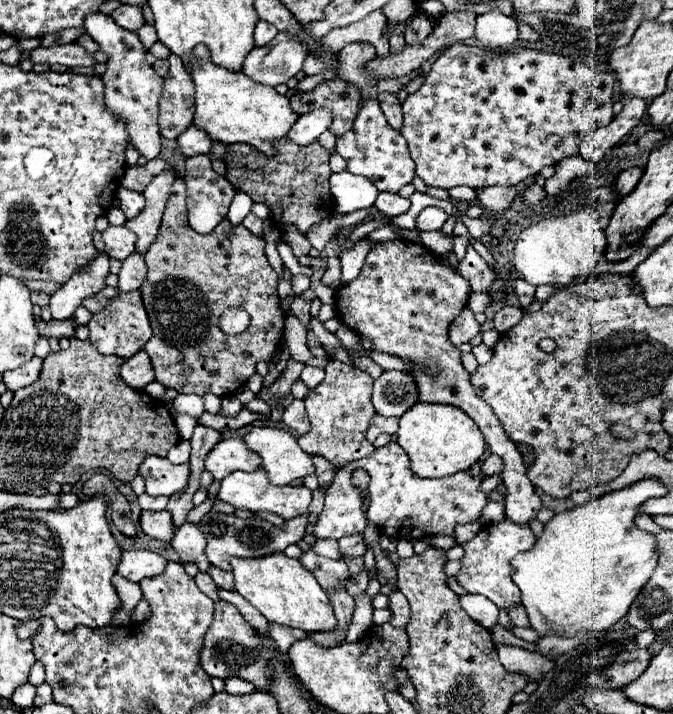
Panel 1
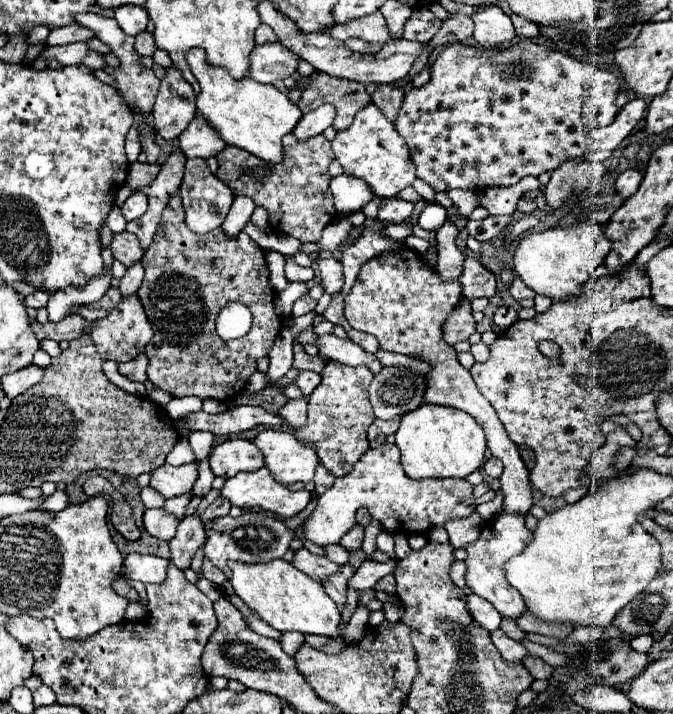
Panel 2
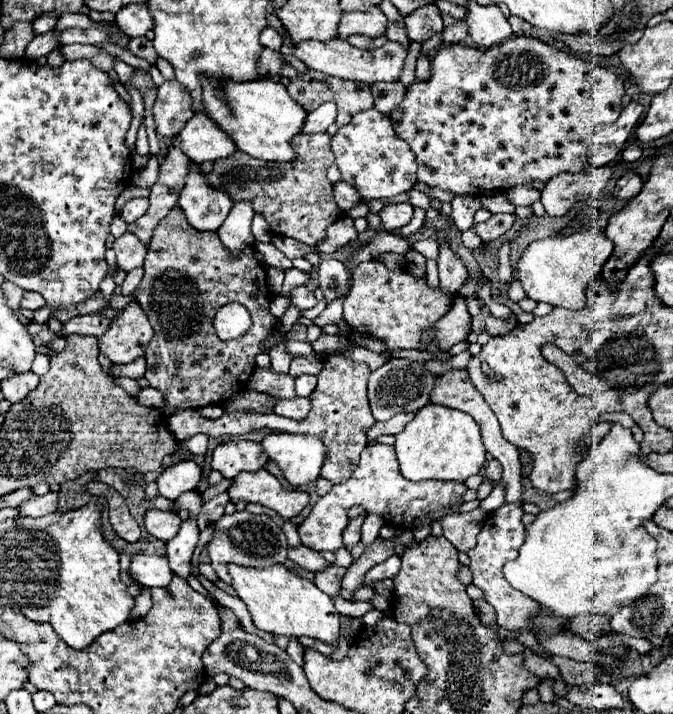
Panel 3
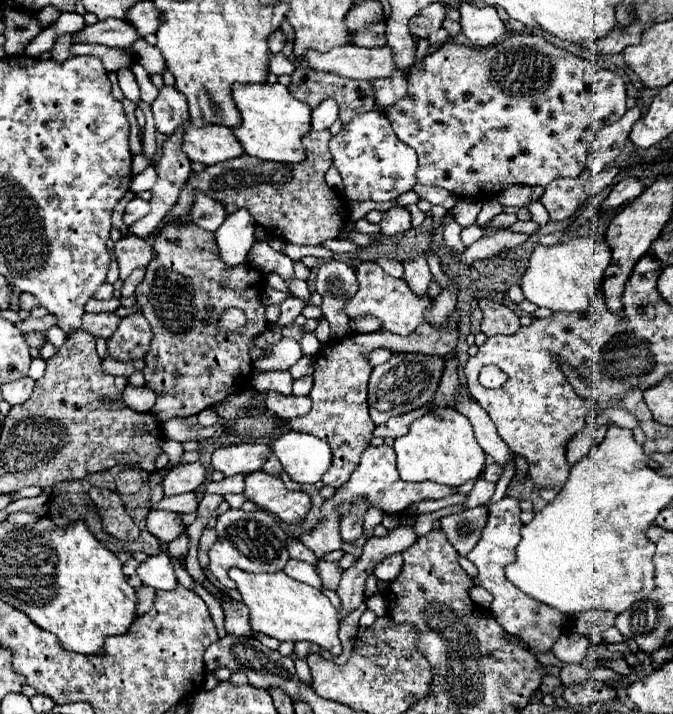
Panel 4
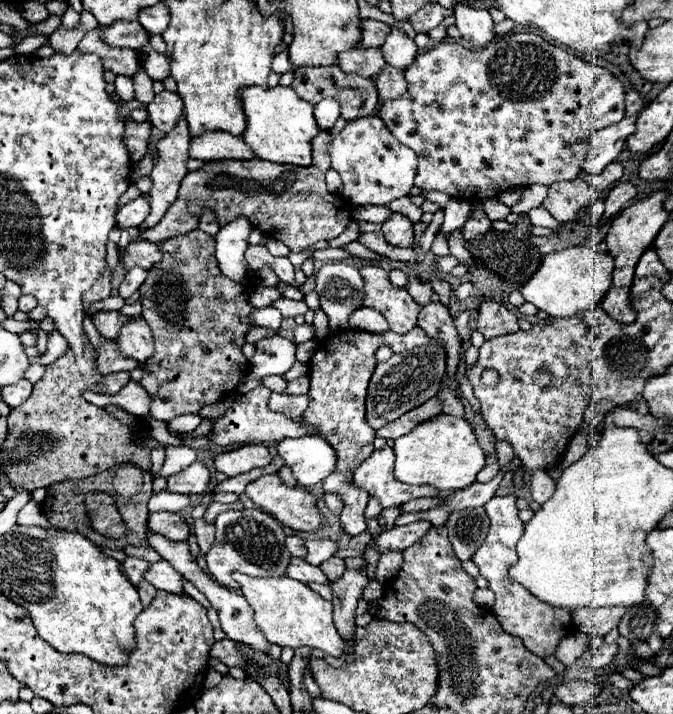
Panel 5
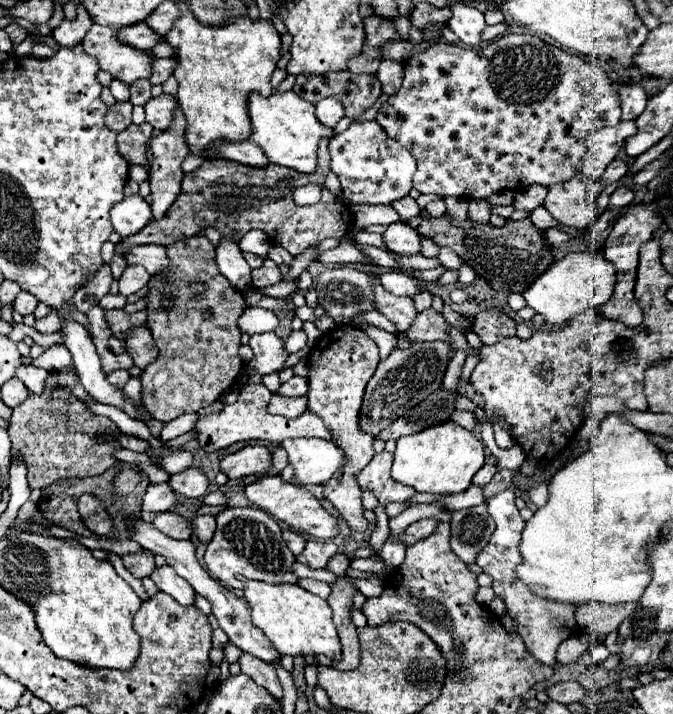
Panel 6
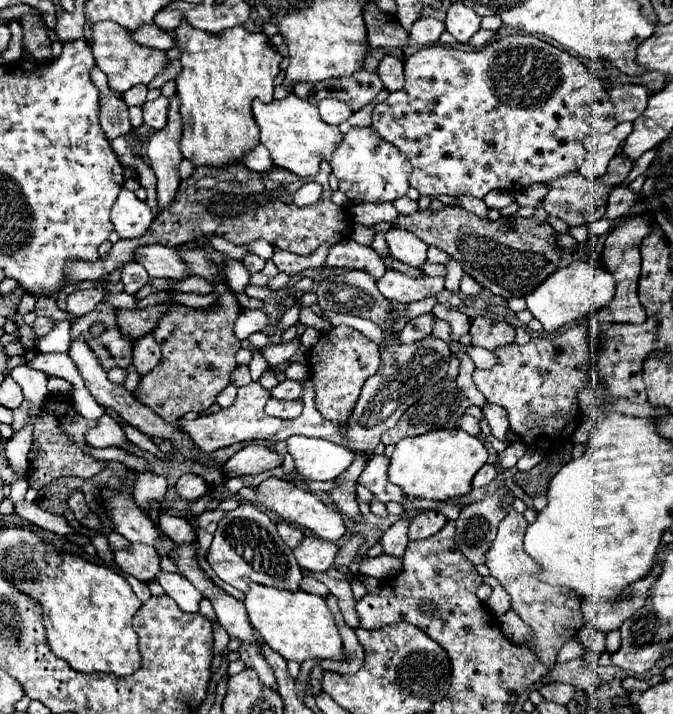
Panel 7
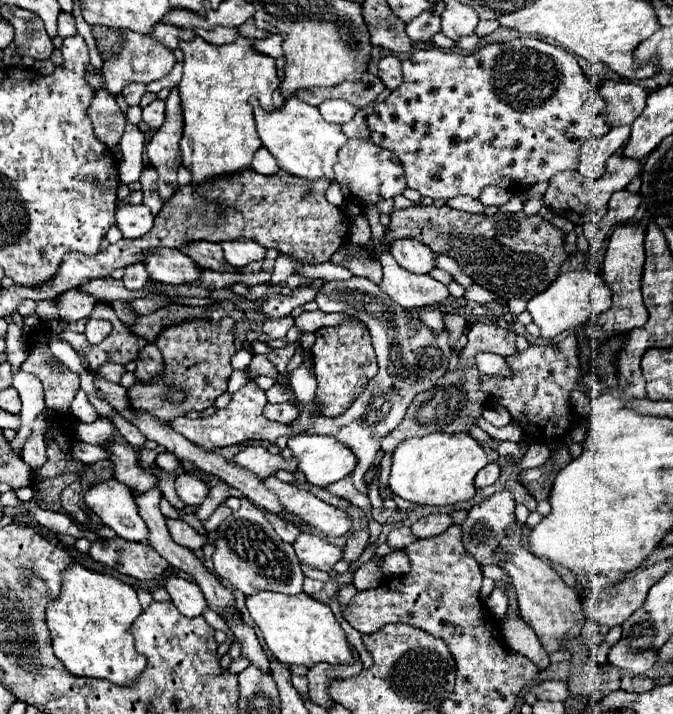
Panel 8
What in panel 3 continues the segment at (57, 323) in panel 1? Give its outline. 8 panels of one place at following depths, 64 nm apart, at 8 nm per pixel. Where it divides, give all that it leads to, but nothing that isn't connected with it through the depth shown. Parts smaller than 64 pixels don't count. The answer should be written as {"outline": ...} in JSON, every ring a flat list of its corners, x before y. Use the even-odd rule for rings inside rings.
{"outline":[[88,314,88,316,76,316,68,322,62,324,62,334,60,336,68,336,68,334,94,334,94,336,102,336,104,330,108,328,108,318,102,318,98,314],[30,322,30,324,28,324,28,332,32,334,32,338,34,338,34,344,36,344,36,346,40,346,40,344,50,344,52,340,56,340,56,338,58,338,58,334,54,334,54,332,48,328,48,324]]}

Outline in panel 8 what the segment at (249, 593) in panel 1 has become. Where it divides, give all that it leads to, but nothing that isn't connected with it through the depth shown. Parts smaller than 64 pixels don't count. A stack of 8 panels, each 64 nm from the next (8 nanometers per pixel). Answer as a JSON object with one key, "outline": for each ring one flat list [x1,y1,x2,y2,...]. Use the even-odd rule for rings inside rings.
{"outline":[[260,590,256,594,246,596,246,608,252,620,256,622,256,626,260,628,266,646,280,662,288,666,302,664,306,668,318,662,328,662,328,664,352,662,352,650,348,648,346,634,328,604,314,600,304,592,296,596,288,596,288,594]]}

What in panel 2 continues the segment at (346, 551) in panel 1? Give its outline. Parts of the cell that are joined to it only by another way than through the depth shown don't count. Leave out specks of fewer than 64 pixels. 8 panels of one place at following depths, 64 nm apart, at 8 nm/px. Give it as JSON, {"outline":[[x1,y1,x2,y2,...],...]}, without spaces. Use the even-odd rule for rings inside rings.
{"outline":[[356,526,348,534,344,534,344,538,340,540,340,544,348,552,354,552,354,550,360,550,362,548,362,540,364,540,364,528,362,526]]}

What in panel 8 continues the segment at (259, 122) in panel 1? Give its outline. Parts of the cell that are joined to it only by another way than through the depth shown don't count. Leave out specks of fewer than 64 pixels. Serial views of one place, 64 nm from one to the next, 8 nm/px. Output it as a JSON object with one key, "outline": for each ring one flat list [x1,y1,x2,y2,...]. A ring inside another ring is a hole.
{"outline":[[290,96,282,108,274,108,270,112,260,110,258,106,260,104,256,104,254,108,258,136,262,144,270,150,270,154,276,158,282,170,308,180,318,180,322,176,330,180,334,178,332,166,336,162,336,154,344,144,344,140,348,140,338,124,324,122,316,106,310,106,296,96]]}

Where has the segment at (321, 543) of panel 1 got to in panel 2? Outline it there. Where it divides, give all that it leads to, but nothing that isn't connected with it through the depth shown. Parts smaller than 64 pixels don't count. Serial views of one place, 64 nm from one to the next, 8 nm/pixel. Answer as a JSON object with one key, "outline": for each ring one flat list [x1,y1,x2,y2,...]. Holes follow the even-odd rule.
{"outline":[[328,544,328,548,324,548,324,552,326,552,326,558,330,558,336,564,346,564,348,556,350,556,340,544]]}

